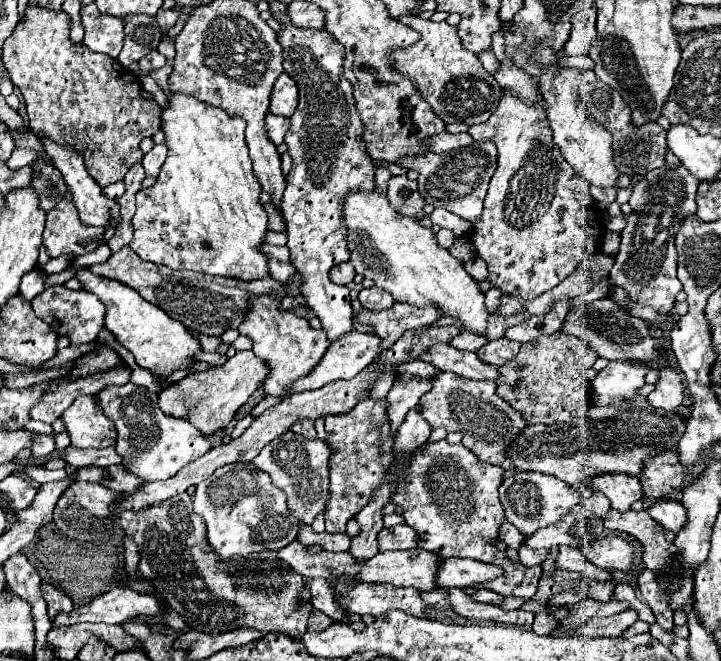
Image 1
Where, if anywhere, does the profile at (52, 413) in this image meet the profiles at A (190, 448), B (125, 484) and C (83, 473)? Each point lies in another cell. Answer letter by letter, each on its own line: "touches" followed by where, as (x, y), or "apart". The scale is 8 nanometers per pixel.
A: touches (113, 386)
B: apart
C: apart

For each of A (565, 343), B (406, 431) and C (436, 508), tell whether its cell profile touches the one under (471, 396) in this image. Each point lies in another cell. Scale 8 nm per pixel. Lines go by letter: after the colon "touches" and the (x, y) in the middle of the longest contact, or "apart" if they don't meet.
A: touches (509, 403)
B: touches (424, 416)
C: touches (480, 459)

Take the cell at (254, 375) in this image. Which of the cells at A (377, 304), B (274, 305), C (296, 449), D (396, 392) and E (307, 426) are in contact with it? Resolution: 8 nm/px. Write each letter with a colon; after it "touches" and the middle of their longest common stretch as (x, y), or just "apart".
A: apart
B: touches (265, 362)
C: apart
D: apart
E: apart

